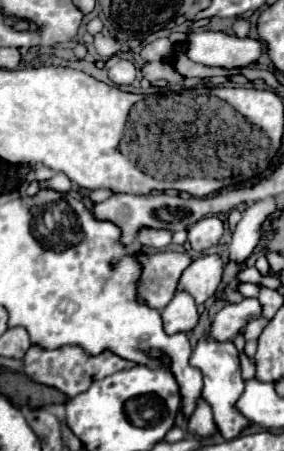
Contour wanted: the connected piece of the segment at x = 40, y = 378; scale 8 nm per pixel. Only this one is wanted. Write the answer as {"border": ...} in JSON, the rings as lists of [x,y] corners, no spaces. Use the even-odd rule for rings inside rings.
{"border":[[[31,345],[29,351],[23,357],[23,371],[37,383],[55,387],[67,397],[75,397],[79,393],[85,393],[93,381],[105,379],[107,375],[113,375],[117,371],[129,369],[135,363],[129,359],[123,359],[115,355],[113,351],[101,351],[99,355],[87,355],[79,345],[63,345],[59,349],[43,349],[39,345]]]}

